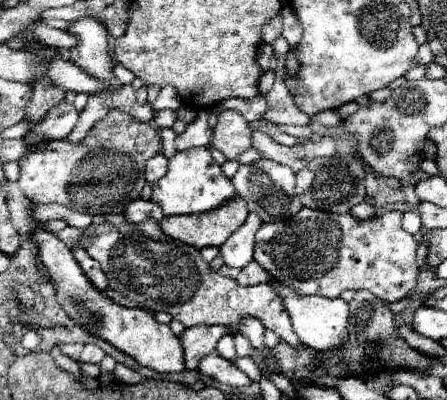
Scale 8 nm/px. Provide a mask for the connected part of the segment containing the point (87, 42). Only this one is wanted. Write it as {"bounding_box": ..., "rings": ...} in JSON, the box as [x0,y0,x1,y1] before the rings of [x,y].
{"bounding_box":[66,16,122,90],"rings":[[[82,16],[72,20],[66,30],[76,38],[76,46],[70,48],[72,62],[76,62],[88,74],[106,80],[108,90],[120,88],[122,84],[110,74],[112,58],[108,54],[108,32],[104,24],[90,16]]]}

